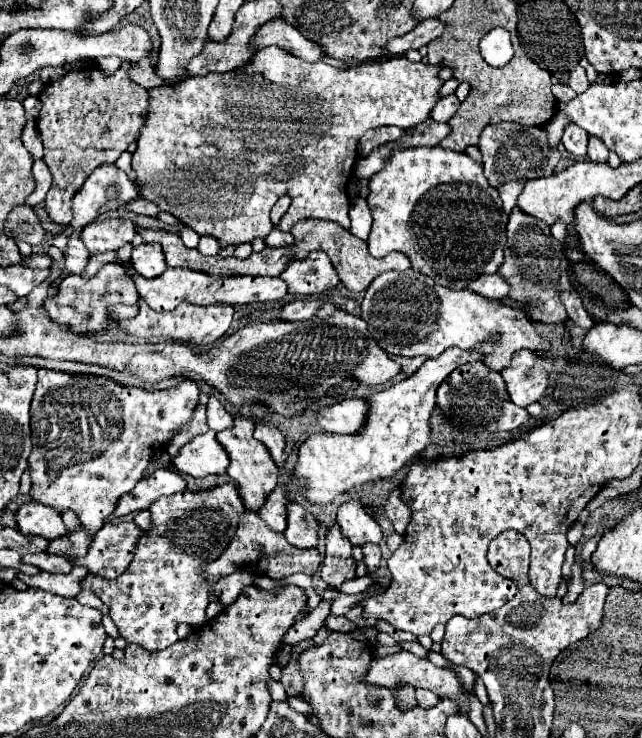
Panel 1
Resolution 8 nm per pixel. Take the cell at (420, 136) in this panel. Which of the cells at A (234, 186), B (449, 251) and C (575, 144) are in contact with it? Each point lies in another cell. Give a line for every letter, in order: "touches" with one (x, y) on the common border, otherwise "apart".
A: touches (417, 124)
B: touches (416, 146)
C: apart

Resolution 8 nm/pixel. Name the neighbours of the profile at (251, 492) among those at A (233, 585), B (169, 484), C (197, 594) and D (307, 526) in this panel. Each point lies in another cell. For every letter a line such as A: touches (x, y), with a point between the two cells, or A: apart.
A: apart
B: apart
C: touches (239, 494)
D: apart

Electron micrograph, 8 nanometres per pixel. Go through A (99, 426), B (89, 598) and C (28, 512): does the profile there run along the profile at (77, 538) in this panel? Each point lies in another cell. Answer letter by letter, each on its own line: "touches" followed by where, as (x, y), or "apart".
A: touches (86, 532)
B: apart
C: touches (60, 536)

